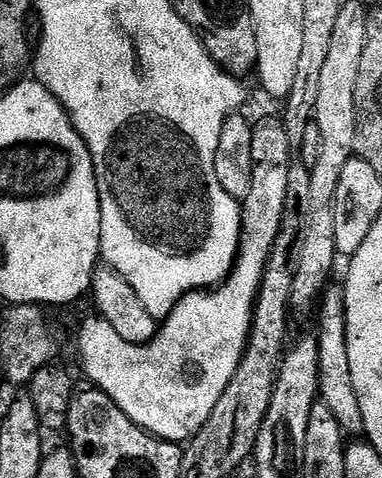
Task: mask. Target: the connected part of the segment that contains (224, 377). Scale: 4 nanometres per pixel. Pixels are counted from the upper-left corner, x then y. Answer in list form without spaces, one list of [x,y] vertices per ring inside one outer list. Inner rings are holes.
[[[279,117],[264,118],[260,123],[257,121],[253,125],[252,131],[254,132],[254,168],[252,169],[252,179],[250,180],[250,192],[242,199],[240,251],[236,253],[236,262],[233,264],[230,273],[228,273],[228,277],[215,288],[193,290],[191,294],[186,294],[182,300],[178,300],[176,307],[170,312],[170,316],[159,323],[156,334],[143,346],[135,346],[126,340],[122,340],[122,336],[118,336],[118,332],[114,332],[114,328],[110,328],[110,324],[106,324],[106,320],[99,316],[91,316],[92,318],[86,319],[80,326],[80,362],[84,365],[85,376],[88,377],[85,379],[96,389],[106,392],[106,396],[110,396],[110,400],[114,400],[114,404],[118,404],[118,408],[122,408],[122,412],[126,412],[126,416],[130,420],[134,420],[134,424],[138,424],[149,434],[153,434],[155,438],[164,438],[167,442],[187,443],[188,439],[193,438],[202,428],[202,424],[206,424],[206,420],[210,420],[210,412],[214,412],[214,404],[218,404],[218,399],[222,397],[222,392],[226,392],[226,384],[230,384],[230,380],[234,380],[234,372],[238,372],[238,364],[242,360],[244,353],[248,351],[248,340],[251,338],[251,322],[256,304],[256,295],[263,283],[263,274],[267,270],[268,256],[272,253],[275,240],[278,239],[280,225],[283,222],[284,201],[286,200],[286,176],[288,165],[290,164],[289,137],[286,136],[286,128]]]

